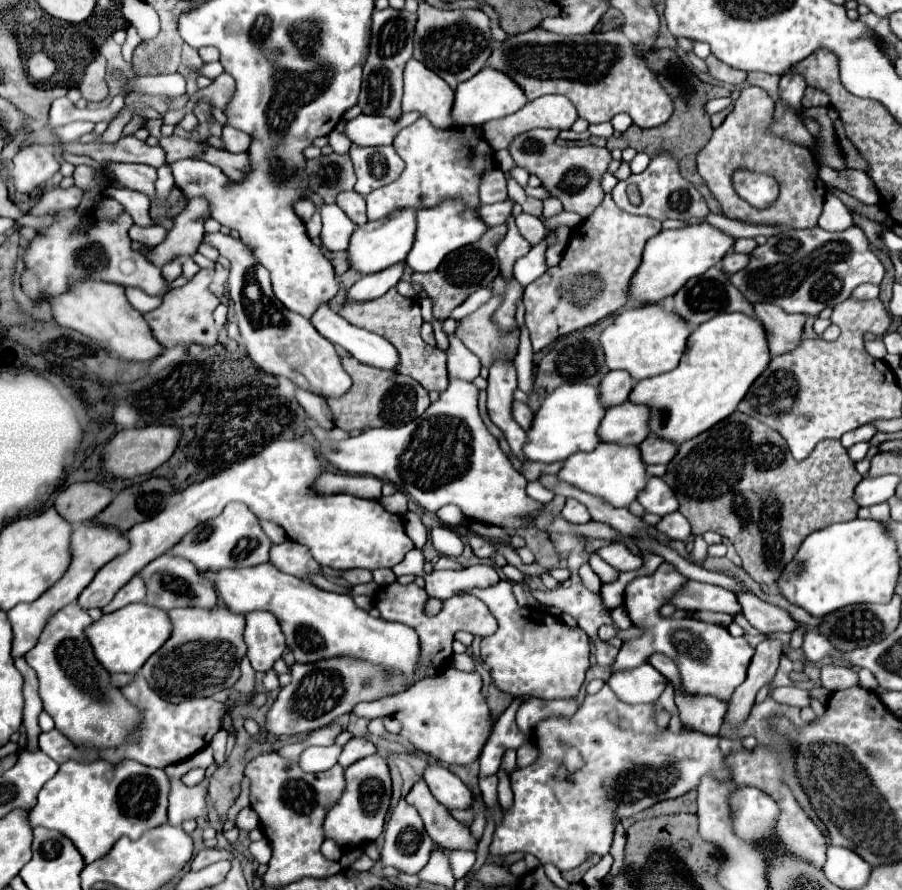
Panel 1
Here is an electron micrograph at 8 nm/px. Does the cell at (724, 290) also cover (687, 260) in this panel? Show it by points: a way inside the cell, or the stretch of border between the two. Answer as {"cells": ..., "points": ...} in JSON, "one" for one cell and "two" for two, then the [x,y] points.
{"cells":"two","points":[[670,299],[677,293],[677,290],[680,290],[691,278],[704,274],[707,270],[709,270],[709,268],[717,266]]}

